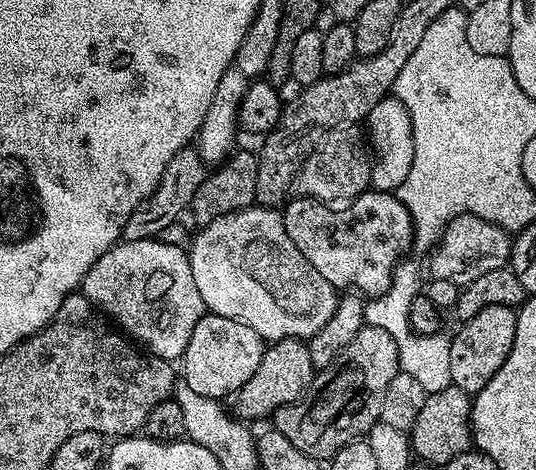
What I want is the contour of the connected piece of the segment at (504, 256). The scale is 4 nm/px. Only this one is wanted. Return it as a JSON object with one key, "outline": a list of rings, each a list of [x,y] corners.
{"outline":[[[467,214],[455,216],[430,253],[430,276],[434,279],[446,279],[459,286],[474,282],[474,278],[482,278],[482,274],[490,274],[490,270],[509,267],[512,241],[513,237],[508,231],[499,228],[494,222]]]}

